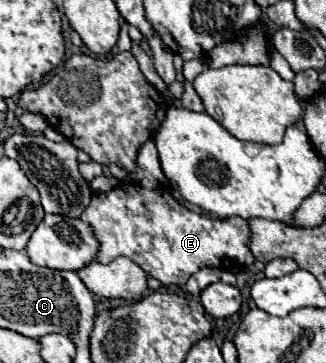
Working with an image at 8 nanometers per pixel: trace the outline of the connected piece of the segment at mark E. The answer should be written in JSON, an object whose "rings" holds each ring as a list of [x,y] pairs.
{"rings":[[[125,183],[107,193],[97,193],[81,219],[93,227],[99,241],[99,263],[109,263],[115,257],[125,255],[165,287],[185,285],[189,275],[201,267],[231,269],[235,265],[249,267],[255,263],[255,257],[247,247],[249,225],[245,219],[209,219],[185,209],[169,191]]]}

